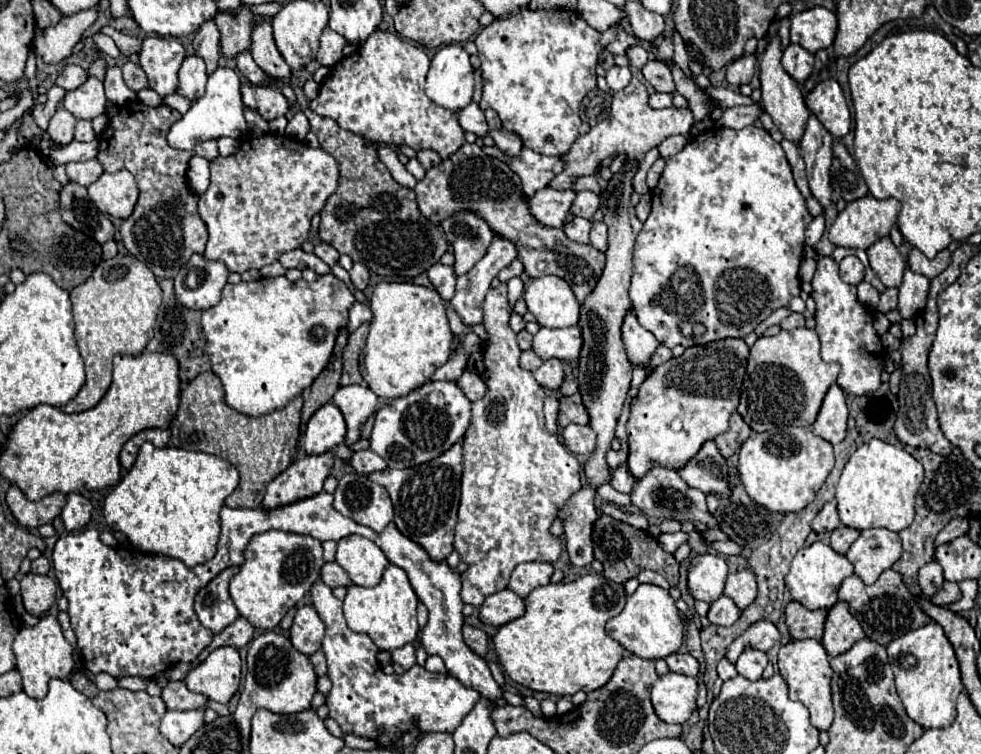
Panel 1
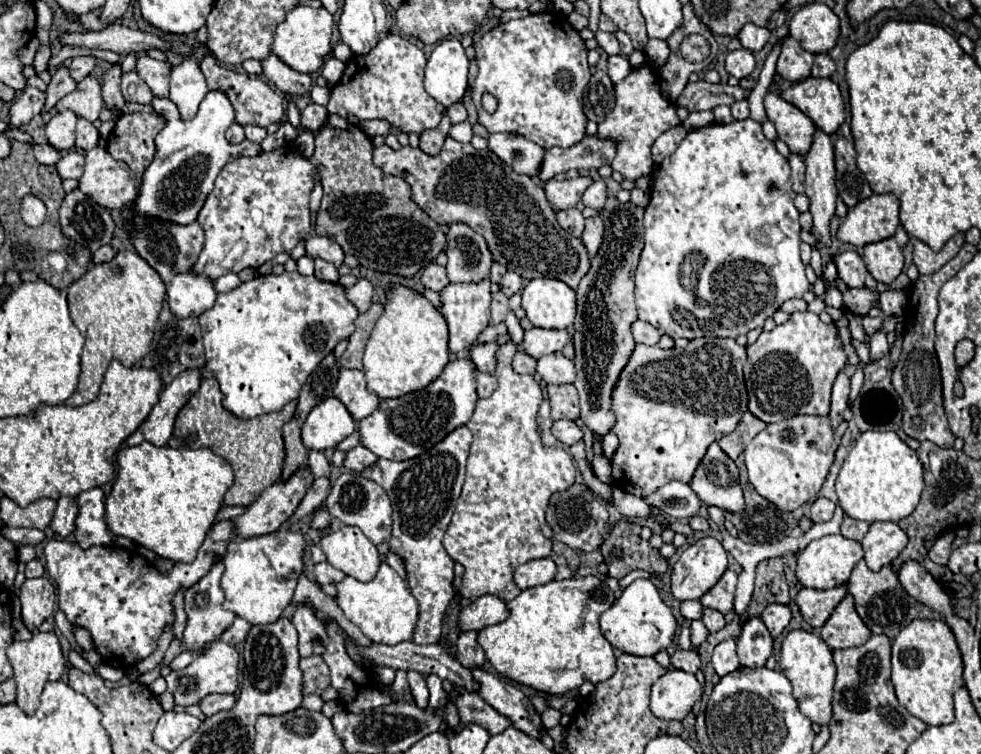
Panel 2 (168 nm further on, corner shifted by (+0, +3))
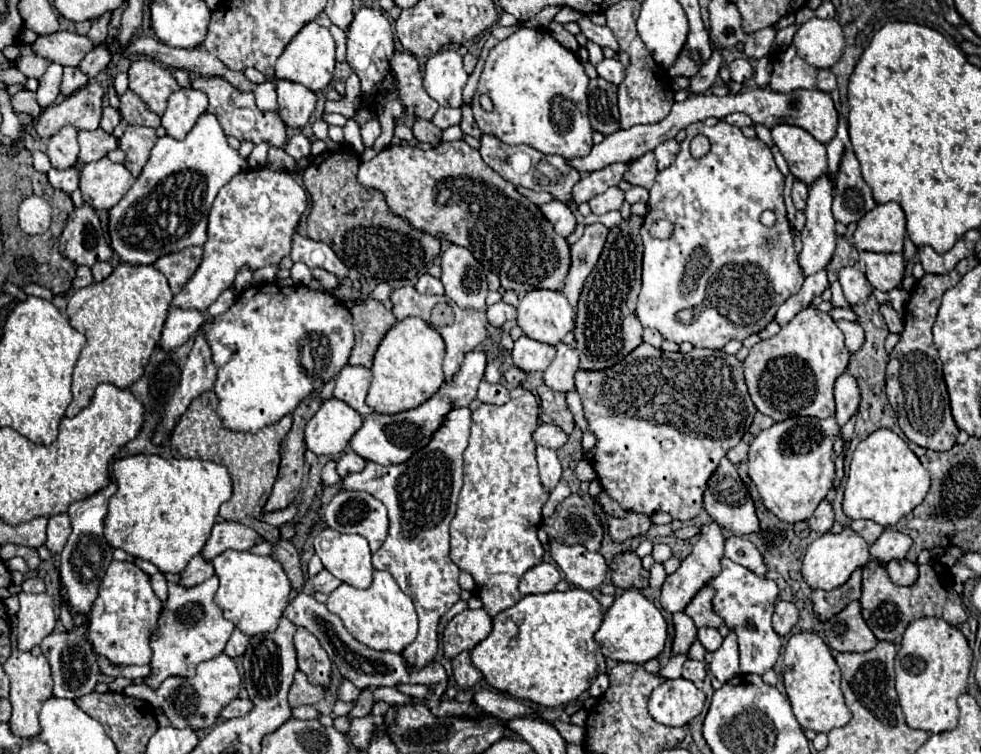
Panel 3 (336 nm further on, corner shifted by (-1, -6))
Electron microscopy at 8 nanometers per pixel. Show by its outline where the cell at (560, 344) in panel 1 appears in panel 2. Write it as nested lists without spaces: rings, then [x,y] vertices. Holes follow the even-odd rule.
[[[532,328],[526,330],[522,348],[532,358],[542,358],[552,352],[560,352],[568,342],[572,342],[572,336],[568,330],[544,330],[544,328]]]

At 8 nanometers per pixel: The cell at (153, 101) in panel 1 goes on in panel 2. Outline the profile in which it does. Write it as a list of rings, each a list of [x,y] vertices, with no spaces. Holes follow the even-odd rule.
[[[212,90],[206,94],[192,120],[182,120],[178,108],[170,98],[154,98],[152,108],[164,114],[166,126],[156,136],[156,158],[144,172],[140,194],[132,202],[130,214],[144,214],[176,224],[190,224],[196,220],[222,166],[242,156],[256,156],[262,149],[253,142],[251,145],[242,145],[242,149],[226,142],[224,134],[230,124],[234,124],[234,108],[228,96],[220,90]]]

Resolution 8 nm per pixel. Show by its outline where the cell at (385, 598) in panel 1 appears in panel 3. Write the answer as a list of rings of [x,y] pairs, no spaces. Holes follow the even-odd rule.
[[[375,571],[369,589],[361,591],[341,583],[327,601],[327,609],[341,617],[347,631],[375,651],[401,653],[417,635],[417,613],[409,595],[405,595],[389,571]]]

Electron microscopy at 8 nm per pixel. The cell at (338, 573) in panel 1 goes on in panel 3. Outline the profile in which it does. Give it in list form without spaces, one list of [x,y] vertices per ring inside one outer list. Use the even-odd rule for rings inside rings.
[[[327,569],[319,571],[319,573],[313,577],[313,587],[315,587],[315,591],[327,593],[327,595],[329,595],[331,591],[335,591],[339,585],[341,585],[341,581],[339,581],[337,577],[333,577]]]

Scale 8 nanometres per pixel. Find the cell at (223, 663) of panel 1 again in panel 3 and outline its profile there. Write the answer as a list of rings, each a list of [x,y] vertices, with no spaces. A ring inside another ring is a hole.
[[[221,653],[209,661],[199,663],[195,677],[169,677],[157,689],[151,689],[147,685],[129,685],[125,687],[125,693],[149,701],[153,707],[159,707],[175,729],[189,727],[193,731],[201,731],[217,723],[221,709],[229,705],[229,701],[237,699],[239,687],[241,677],[235,661],[229,655]]]

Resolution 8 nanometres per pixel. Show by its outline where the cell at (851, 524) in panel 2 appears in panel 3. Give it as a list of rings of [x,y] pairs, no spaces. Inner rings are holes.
[[[859,519],[859,521],[851,521],[849,523],[869,545],[873,543],[873,541],[877,541],[877,537],[885,531],[885,527],[883,525],[877,525],[877,523],[873,523],[873,521],[867,521],[867,519]]]

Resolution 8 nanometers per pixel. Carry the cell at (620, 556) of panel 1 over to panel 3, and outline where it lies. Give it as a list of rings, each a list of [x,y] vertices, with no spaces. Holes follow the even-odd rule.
[[[627,551],[623,555],[615,555],[611,561],[611,581],[619,589],[647,589],[649,587],[649,571],[643,569],[641,559]]]

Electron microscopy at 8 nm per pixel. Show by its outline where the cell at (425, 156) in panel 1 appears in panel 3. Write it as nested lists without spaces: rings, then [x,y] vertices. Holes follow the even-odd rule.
[[[415,119],[413,125],[413,135],[421,141],[421,143],[431,143],[433,147],[437,147],[441,143],[441,129],[437,129],[431,121],[425,119]]]

